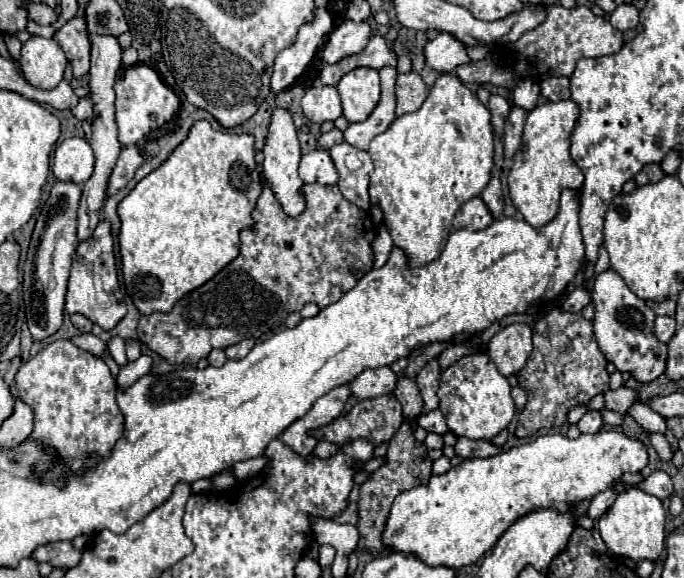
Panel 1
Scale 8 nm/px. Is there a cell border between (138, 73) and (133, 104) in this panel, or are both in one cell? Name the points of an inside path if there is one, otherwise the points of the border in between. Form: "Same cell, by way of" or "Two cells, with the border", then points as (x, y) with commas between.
Same cell, by way of (140, 88)

